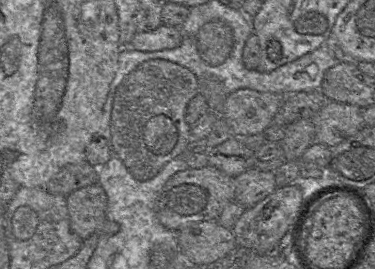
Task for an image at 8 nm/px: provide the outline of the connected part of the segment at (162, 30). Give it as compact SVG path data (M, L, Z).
M162 24L148 32L137 32L130 43L130 47L139 51L160 51L173 49L182 42L179 27Z

